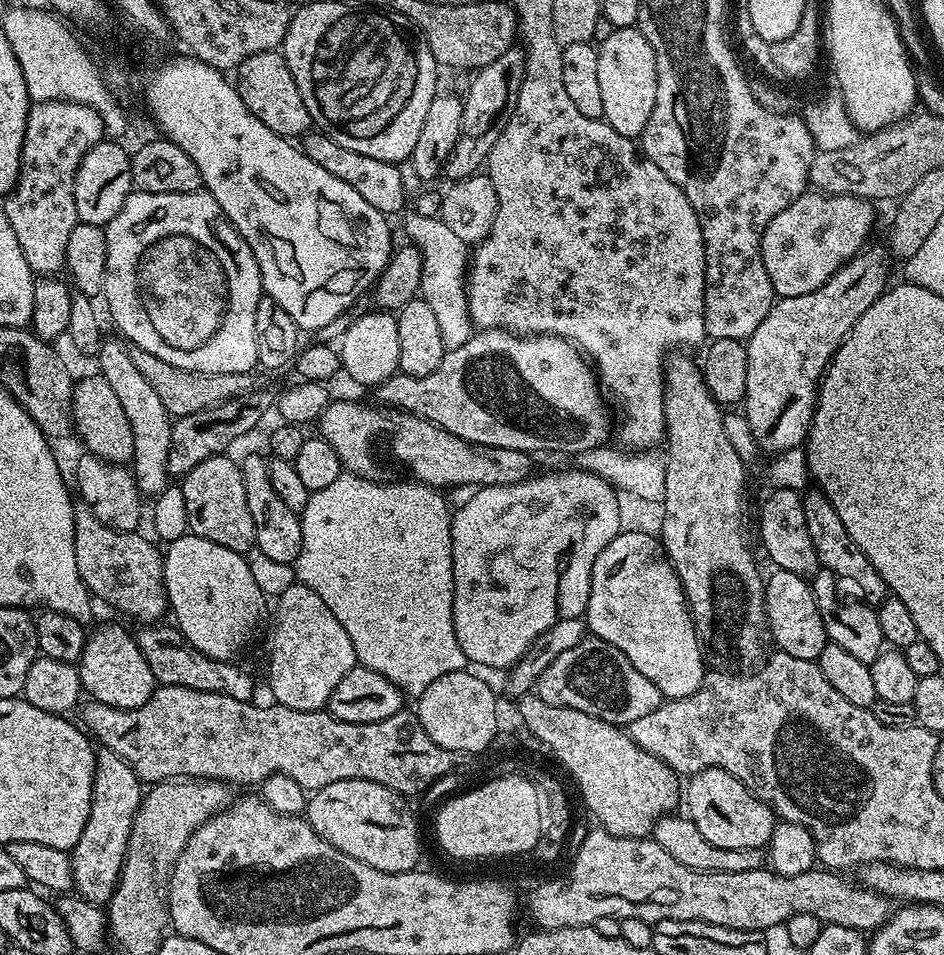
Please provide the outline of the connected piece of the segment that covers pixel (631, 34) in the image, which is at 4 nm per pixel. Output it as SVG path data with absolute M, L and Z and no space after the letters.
M639 27L614 28L610 38L598 44L598 82L602 89L603 119L629 138L643 137L644 128L650 122L654 102L658 94L656 55L646 42Z

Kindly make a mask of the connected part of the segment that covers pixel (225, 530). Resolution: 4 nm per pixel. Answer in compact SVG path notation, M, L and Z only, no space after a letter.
M212 456L199 462L198 466L183 475L179 487L186 498L189 533L246 554L256 547L254 518L250 518L250 506L246 506L246 486L242 482L239 463L229 456Z

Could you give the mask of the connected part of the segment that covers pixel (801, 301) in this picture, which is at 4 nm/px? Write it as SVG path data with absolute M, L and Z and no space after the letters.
M865 247L857 256L847 260L829 280L818 286L818 290L810 290L810 294L779 297L773 303L770 314L762 318L758 330L754 330L754 334L748 337L748 369L742 413L752 431L755 447L760 452L785 453L789 448L799 448L807 441L812 431L816 398L820 382L824 379L824 371L850 334L854 322L858 322L858 318L862 318L862 314L866 314L866 310L874 306L876 299L889 287L889 253L885 249L884 253L882 249L872 247Z

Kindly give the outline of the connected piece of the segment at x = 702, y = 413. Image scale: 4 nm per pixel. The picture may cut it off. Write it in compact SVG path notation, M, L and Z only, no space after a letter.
M669 355L664 362L664 440L668 444L668 452L664 456L666 462L666 494L662 501L664 508L664 521L660 524L659 539L662 541L664 554L667 556L672 569L678 574L680 585L684 588L684 596L688 600L688 612L692 615L692 625L696 628L696 634L705 645L713 644L716 648L733 648L740 656L748 656L760 648L760 639L765 639L768 619L764 609L764 581L760 576L760 568L744 541L744 464L745 457L734 450L733 443L727 437L724 415L721 405L716 403L715 398L704 381L704 373L701 365L696 364L688 356Z

